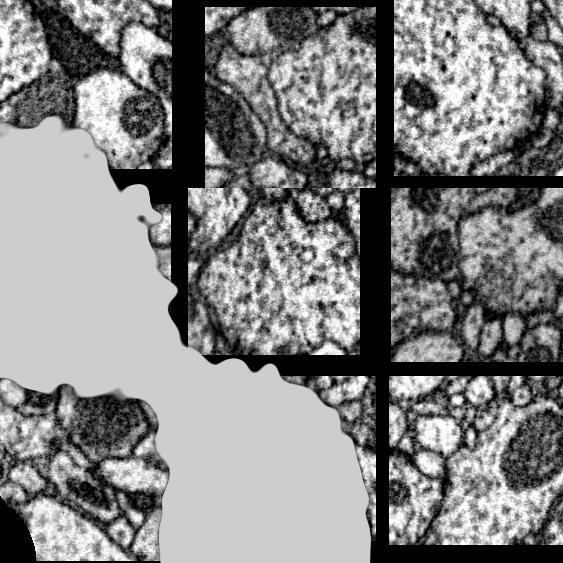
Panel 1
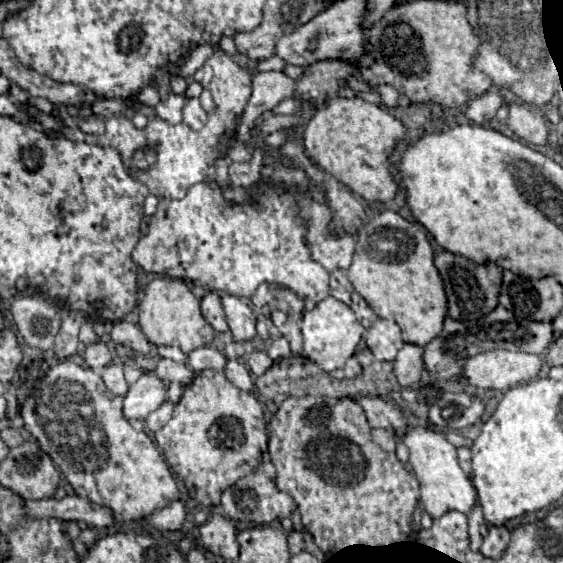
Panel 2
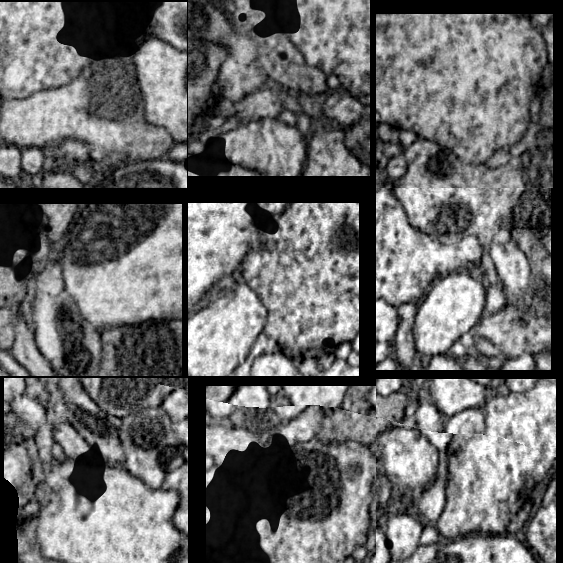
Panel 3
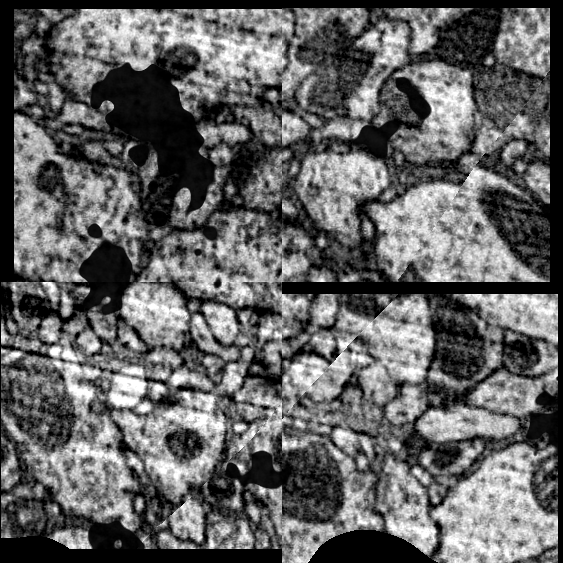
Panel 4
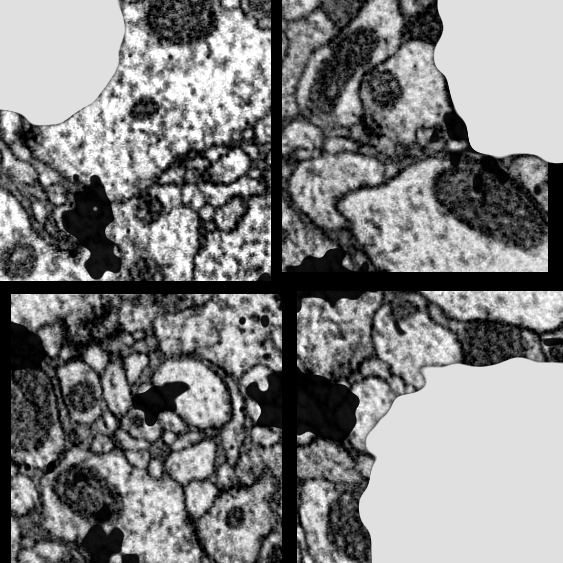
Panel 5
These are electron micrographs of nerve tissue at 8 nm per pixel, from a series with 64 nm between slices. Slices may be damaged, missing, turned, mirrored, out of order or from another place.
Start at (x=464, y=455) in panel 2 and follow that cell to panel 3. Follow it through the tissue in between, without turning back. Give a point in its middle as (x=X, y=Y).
(x=144, y=435)

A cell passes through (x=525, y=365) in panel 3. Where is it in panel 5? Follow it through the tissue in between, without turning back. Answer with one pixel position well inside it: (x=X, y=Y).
(x=139, y=459)

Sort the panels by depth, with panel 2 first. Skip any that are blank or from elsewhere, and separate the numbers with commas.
2, 4, 1, 5, 3

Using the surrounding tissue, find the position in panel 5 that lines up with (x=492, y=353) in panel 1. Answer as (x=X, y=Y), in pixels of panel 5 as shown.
(x=126, y=388)

